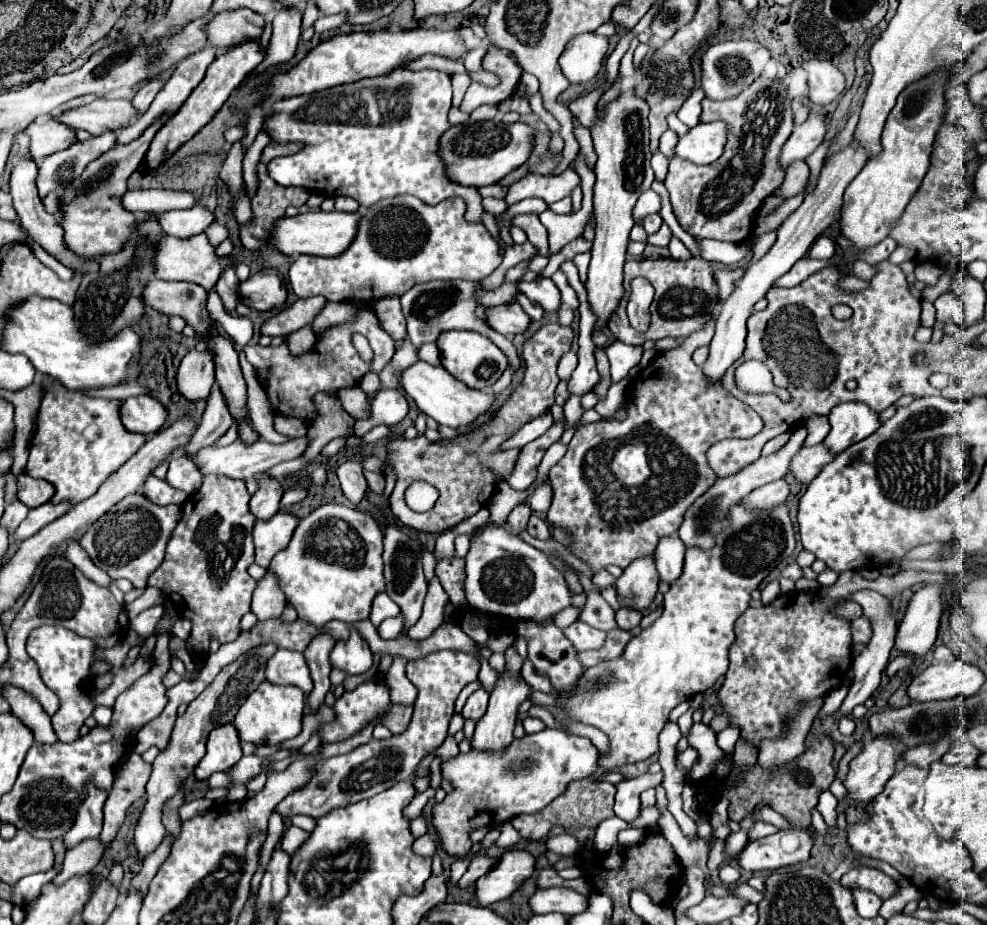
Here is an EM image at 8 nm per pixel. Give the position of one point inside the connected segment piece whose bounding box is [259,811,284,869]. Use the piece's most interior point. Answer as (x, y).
(275, 827)

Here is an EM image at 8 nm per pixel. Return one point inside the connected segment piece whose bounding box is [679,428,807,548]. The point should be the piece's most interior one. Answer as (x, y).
(705, 516)

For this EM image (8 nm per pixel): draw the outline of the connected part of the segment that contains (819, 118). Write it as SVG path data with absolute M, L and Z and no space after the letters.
M811 112L803 124L795 126L793 134L785 142L781 152L781 166L787 168L787 164L791 164L797 158L805 160L825 140L825 134L827 134L825 116Z

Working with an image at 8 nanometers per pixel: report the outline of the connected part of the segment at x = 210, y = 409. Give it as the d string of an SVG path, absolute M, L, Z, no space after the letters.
M215 386L209 394L201 426L195 430L195 434L187 446L187 454L193 456L199 448L213 444L217 438L221 438L227 432L227 428L231 424L233 424L233 416L229 414L229 408L227 408L227 402L225 402L221 390Z

